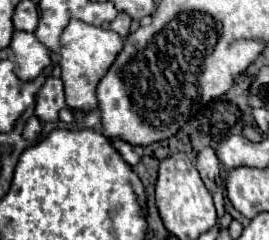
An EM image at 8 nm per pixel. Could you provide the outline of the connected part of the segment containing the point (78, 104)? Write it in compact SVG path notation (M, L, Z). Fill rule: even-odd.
M70 20L70 24L64 28L60 38L62 50L60 50L60 68L62 68L62 82L64 82L64 94L66 104L72 110L96 110L98 98L96 98L96 86L102 80L102 76L108 72L112 62L116 60L118 52L122 50L124 42L122 38L112 30L102 30L98 26L90 26L80 20Z

